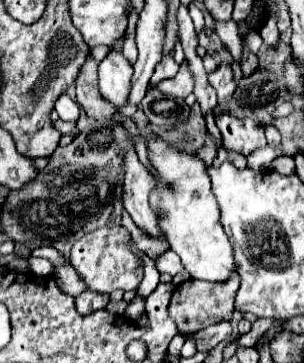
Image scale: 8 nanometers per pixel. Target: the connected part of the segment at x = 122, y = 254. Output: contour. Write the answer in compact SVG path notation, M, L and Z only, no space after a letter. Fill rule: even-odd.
M119 221L119 225L107 225L99 227L93 233L87 233L73 245L69 257L71 265L77 269L77 273L87 283L89 289L99 293L111 293L115 289L133 291L139 287L143 277L143 263L129 251L130 239L130 233Z

